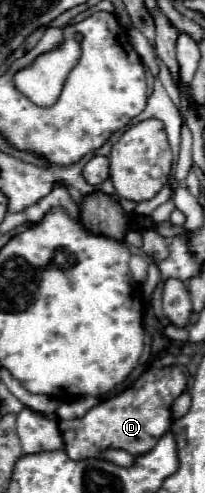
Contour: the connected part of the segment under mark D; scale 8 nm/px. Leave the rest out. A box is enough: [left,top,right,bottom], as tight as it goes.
[59,366,187,460]

